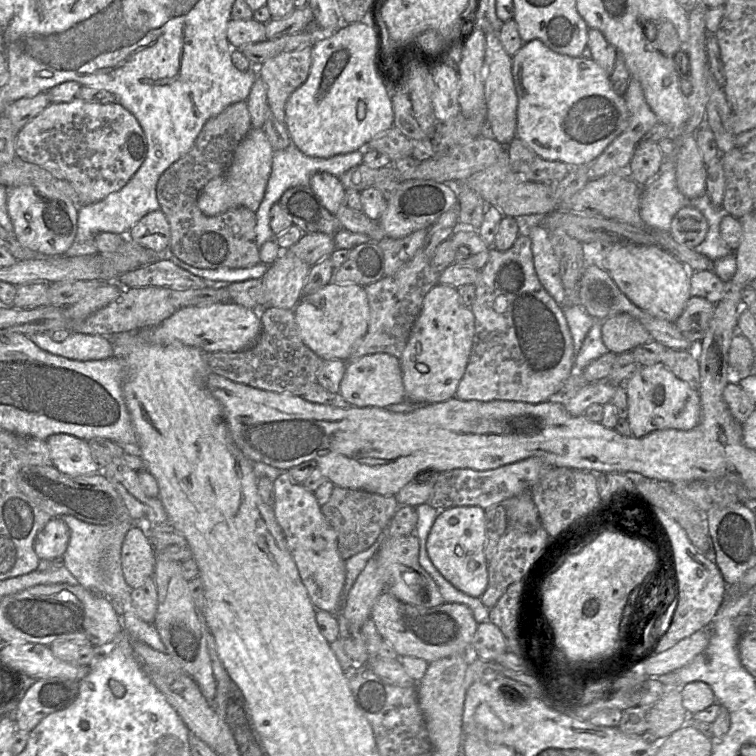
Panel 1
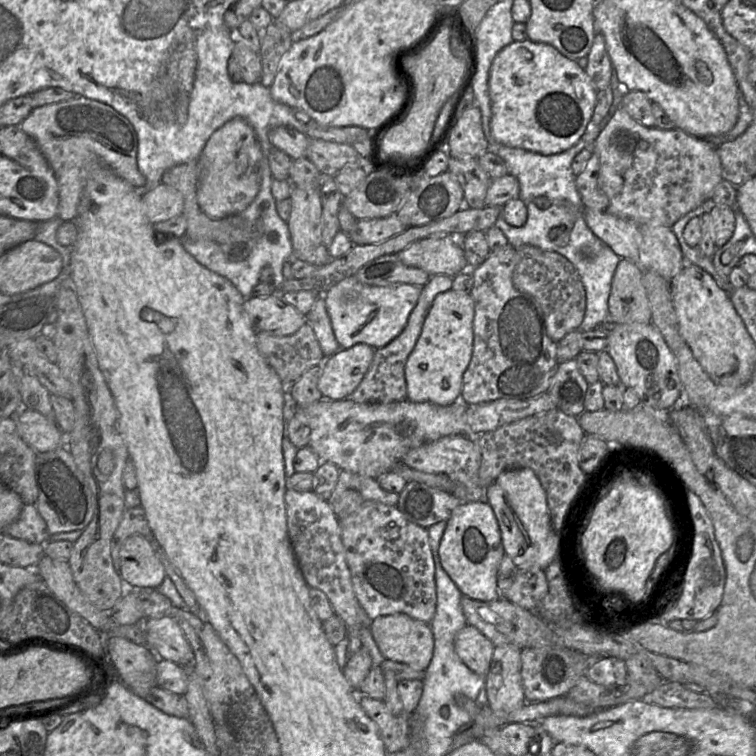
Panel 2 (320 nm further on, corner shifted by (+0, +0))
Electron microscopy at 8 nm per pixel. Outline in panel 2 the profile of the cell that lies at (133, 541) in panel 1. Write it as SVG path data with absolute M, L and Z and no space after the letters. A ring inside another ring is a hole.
M128 537L120 552L120 577L133 589L158 589L166 578L165 568L146 537Z

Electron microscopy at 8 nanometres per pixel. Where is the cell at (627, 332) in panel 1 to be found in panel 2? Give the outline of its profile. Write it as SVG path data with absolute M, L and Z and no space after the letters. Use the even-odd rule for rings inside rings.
M621 258L615 270L608 311L615 324L651 322L651 310L642 283L642 272L628 259Z

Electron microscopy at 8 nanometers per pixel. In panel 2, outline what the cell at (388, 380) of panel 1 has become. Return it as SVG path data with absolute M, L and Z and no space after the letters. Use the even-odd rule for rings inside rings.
M356 344L325 358L318 389L323 400L340 401L348 398L359 386L373 361L375 349Z

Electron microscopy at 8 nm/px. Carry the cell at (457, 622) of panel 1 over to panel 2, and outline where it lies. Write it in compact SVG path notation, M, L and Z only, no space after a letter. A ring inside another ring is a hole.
M467 624L456 634L454 646L463 663L486 679L495 650L493 643L476 627Z

